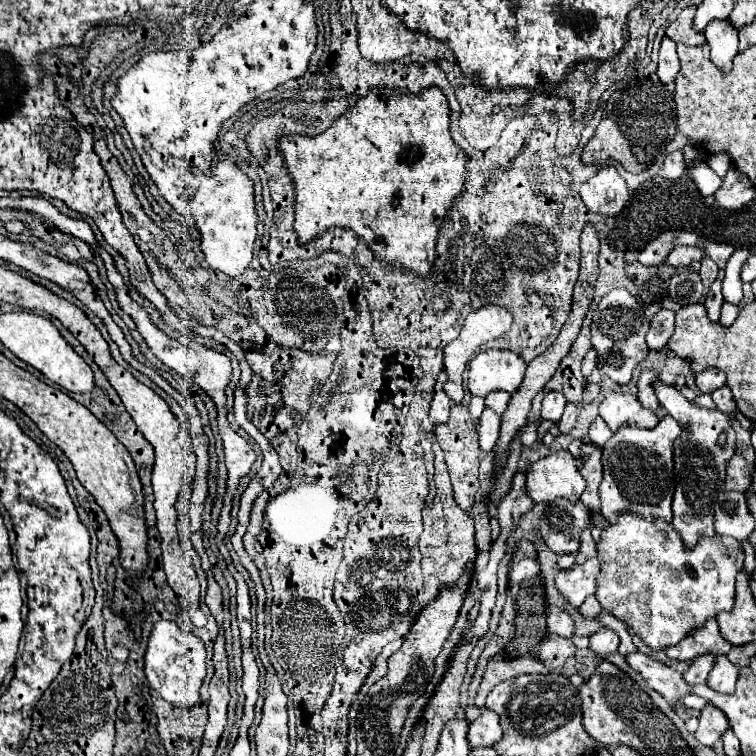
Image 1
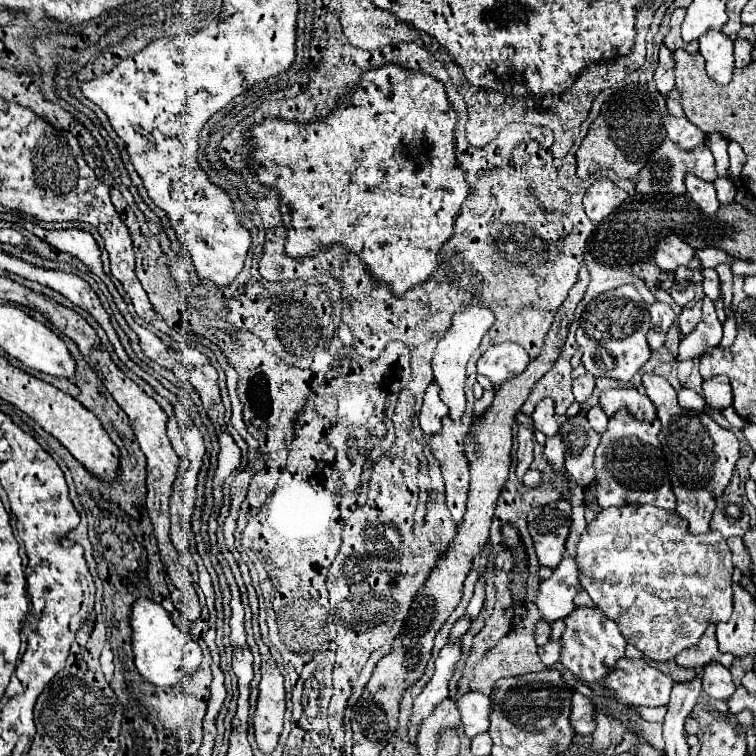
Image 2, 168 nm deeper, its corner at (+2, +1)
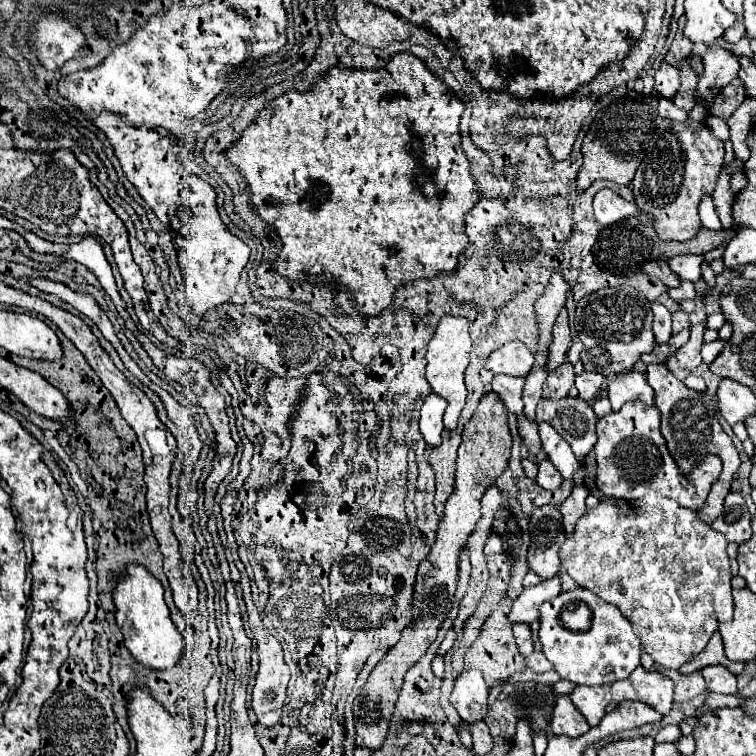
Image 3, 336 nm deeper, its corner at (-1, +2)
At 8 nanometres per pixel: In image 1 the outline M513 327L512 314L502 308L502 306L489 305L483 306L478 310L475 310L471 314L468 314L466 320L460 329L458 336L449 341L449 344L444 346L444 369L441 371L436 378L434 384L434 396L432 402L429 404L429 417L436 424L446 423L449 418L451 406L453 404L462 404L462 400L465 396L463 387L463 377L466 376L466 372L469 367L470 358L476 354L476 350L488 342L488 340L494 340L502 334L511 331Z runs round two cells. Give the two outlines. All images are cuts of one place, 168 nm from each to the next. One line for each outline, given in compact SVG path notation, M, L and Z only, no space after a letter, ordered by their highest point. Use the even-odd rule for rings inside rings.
M483 306L471 314L468 314L468 317L466 320L464 320L462 329L460 329L458 336L454 340L449 341L449 344L446 344L443 348L443 372L446 372L447 375L447 380L444 382L443 390L453 404L462 404L462 402L464 402L462 399L465 396L465 390L462 385L462 381L463 377L466 376L469 362L471 362L470 358L476 354L476 350L478 350L478 348L480 348L484 342L488 342L488 340L494 340L494 338L498 338L498 336L502 336L502 334L506 334L506 332L511 331L512 327L512 314L506 310L506 308L502 308L502 306Z
M440 372L434 384L434 396L429 404L429 417L436 424L446 423L449 418L449 413L453 403L444 393L443 385L447 380L446 372Z

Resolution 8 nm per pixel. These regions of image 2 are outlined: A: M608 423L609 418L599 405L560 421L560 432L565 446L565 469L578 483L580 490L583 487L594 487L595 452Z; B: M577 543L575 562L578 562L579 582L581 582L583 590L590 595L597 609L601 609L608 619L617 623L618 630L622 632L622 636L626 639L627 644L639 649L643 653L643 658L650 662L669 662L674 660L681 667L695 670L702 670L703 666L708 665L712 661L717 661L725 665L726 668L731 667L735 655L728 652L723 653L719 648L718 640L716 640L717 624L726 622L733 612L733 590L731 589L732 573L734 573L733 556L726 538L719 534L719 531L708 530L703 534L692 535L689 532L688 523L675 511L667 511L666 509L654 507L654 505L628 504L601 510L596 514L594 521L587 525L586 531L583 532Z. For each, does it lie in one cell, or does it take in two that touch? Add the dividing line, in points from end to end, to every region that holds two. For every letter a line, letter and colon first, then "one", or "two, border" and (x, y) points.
A: two, border (584, 412), (584, 416), (593, 430), (601, 435)
B: two, border (716, 624), (712, 623), (694, 644), (678, 652), (673, 659)

